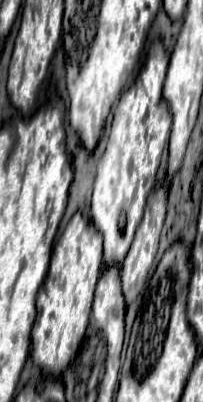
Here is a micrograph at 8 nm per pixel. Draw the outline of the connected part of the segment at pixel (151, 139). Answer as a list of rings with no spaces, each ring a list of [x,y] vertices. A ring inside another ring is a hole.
[[[154,42],[144,68],[136,82],[122,94],[110,128],[110,140],[104,158],[98,164],[98,174],[92,194],[92,224],[104,236],[104,264],[120,266],[130,250],[138,222],[144,216],[146,196],[156,184],[156,170],[160,166],[162,152],[168,144],[172,116],[162,100],[162,86],[168,68],[168,52],[162,42]]]

